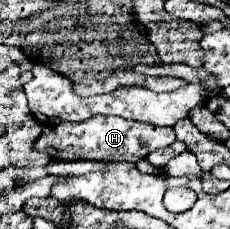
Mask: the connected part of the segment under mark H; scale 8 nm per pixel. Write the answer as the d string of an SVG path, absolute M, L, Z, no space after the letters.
M94 116L86 122L66 122L56 126L46 126L36 150L48 152L52 160L126 160L138 162L146 158L152 150L166 148L176 140L172 128L162 128L154 124L144 124L138 120L126 120L120 116Z

